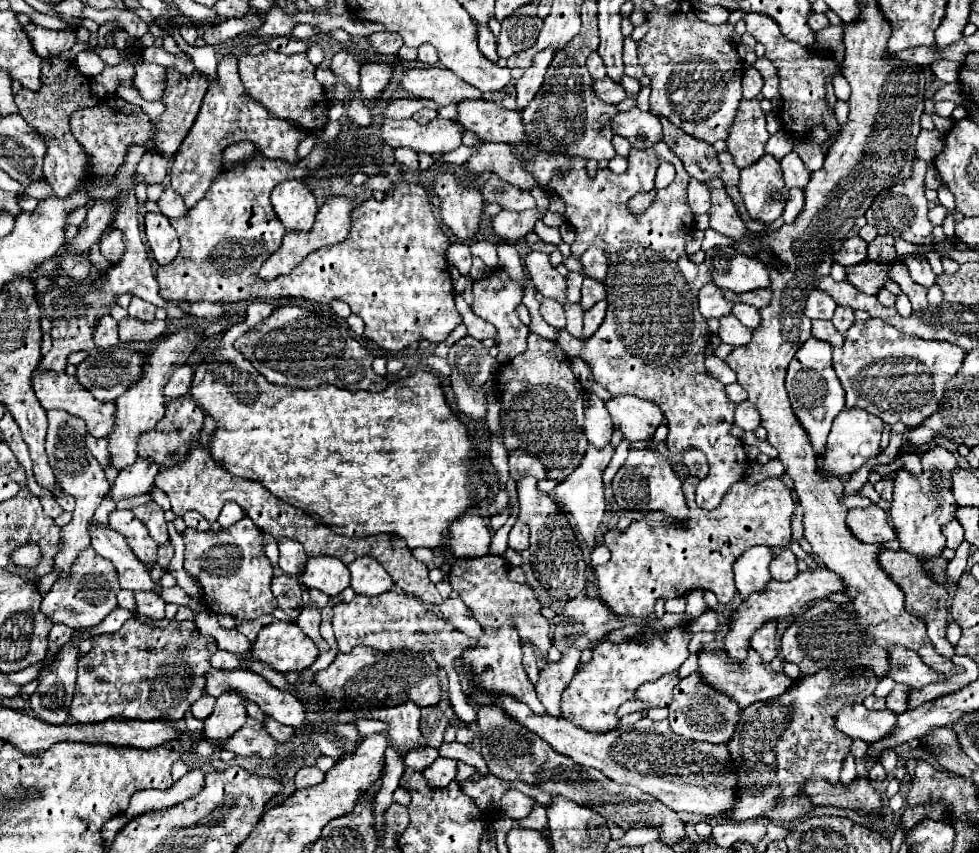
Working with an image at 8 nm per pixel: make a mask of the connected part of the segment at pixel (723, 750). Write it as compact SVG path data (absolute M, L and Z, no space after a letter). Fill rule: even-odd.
M474 691L474 699L478 705L500 705L510 719L516 719L522 727L528 727L528 731L540 735L556 753L574 759L582 767L594 767L616 783L634 785L662 801L672 811L688 811L712 819L730 819L736 809L740 783L728 747L684 739L670 729L666 719L650 721L644 717L634 725L618 727L608 733L590 733L564 717L552 717L548 713L538 715L526 703L520 703L510 695L488 699L488 695Z

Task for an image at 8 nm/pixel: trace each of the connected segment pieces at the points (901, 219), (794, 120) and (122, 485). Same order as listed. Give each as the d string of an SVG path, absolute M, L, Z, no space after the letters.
M916 161L912 177L906 181L900 181L892 189L880 193L870 209L866 211L866 221L880 233L880 235L892 235L894 239L904 239L912 245L930 245L932 243L932 223L928 221L928 201L924 197L924 175L926 175L928 163Z
M748 13L744 17L748 33L752 33L758 43L762 43L766 47L766 57L774 63L778 77L780 77L780 99L782 99L782 107L780 107L780 119L784 123L784 127L792 133L792 131L804 131L808 133L810 129L824 125L831 137L839 128L835 114L826 101L826 87L824 83L832 79L834 73L834 61L830 57L818 57L814 55L808 47L800 47L792 41L788 41L778 25L766 17L766 15L758 15L758 13Z
M136 459L134 465L130 465L118 473L118 477L114 479L106 497L110 497L112 501L118 503L122 499L132 499L132 497L144 495L154 485L156 473L158 473L158 467L152 461Z

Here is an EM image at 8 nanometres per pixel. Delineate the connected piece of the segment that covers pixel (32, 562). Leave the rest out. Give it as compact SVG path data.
M26 543L12 553L12 563L18 567L36 567L40 561L40 547L36 543Z

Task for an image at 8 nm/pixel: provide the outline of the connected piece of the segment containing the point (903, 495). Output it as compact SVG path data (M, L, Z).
M936 447L922 455L922 475L914 477L908 471L898 471L894 479L894 499L892 499L892 525L896 529L896 537L900 547L912 555L916 555L922 563L938 557L946 547L942 525L954 519L956 501L952 497L952 473L958 467L954 453L948 449Z

